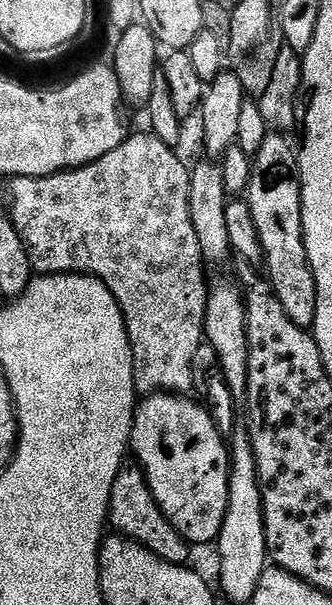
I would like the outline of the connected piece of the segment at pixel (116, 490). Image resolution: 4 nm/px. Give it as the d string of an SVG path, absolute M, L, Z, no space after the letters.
M126 465L121 468L119 477L115 477L115 485L111 485L108 522L116 534L135 540L151 553L158 555L163 561L182 565L190 562L188 560L189 551L191 551L190 544L186 543L179 529L171 525L169 518L155 501L144 470L140 466Z

